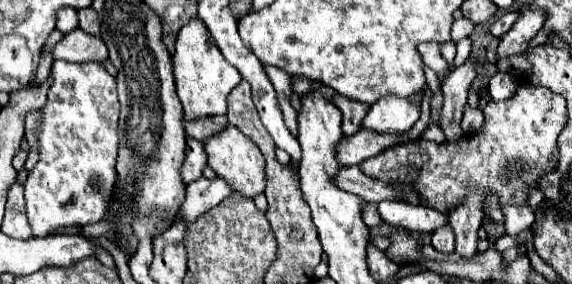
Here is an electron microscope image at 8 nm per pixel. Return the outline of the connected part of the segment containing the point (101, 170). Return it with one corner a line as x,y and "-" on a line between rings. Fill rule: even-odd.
54,61
52,87
38,129
40,159
26,179
26,213
34,237
104,217
116,181
118,117
116,79
100,63

